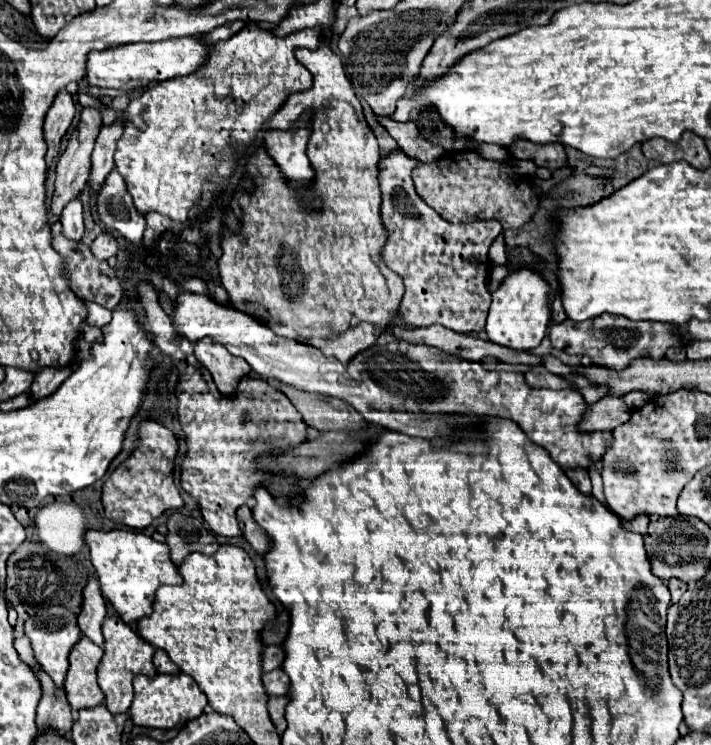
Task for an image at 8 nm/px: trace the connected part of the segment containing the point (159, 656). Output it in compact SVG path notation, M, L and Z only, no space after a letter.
M156 650L156 654L154 654L154 666L156 666L156 670L162 672L162 674L178 674L178 672L180 672L178 666L166 656L164 650Z

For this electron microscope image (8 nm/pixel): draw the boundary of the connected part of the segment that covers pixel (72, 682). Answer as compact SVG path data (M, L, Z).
M82 636L70 650L70 668L66 672L64 690L74 710L96 706L104 700L104 694L96 682L96 666L104 650L90 638Z

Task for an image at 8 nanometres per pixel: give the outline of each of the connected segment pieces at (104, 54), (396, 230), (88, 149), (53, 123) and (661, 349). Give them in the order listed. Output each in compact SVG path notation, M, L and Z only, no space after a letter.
M198 36L170 38L164 42L138 42L122 44L106 50L94 50L86 60L86 82L98 88L116 88L116 90L134 90L138 86L146 88L154 80L168 80L176 76L186 76L194 72L208 58L208 46Z
M400 148L390 150L386 156L380 158L378 164L378 182L382 190L382 226L388 232L388 240L382 248L382 262L402 276L406 292L398 308L398 316L410 324L412 328L442 324L444 328L450 328L460 334L472 334L482 332L486 326L486 314L490 308L490 290L488 290L488 276L492 264L488 258L488 248L494 242L494 238L502 232L502 226L498 220L477 220L470 224L450 224L446 222L436 210L432 210L414 190L410 172L412 168L420 164L420 160L408 156Z
M84 108L82 110L82 120L78 124L78 130L72 134L70 142L68 142L68 148L60 154L58 158L58 164L56 164L56 180L54 180L54 194L52 194L52 202L50 202L50 212L60 218L62 216L62 210L64 206L80 196L80 192L86 188L86 180L90 176L90 154L92 154L92 148L94 148L94 140L100 132L100 126L102 126L102 118L100 118L100 112L94 110L94 108Z
M62 90L54 98L54 104L50 106L50 110L46 114L46 120L44 120L44 140L48 144L46 166L52 166L54 160L58 158L60 146L62 146L62 138L64 138L66 130L70 128L72 118L74 118L72 96L66 90Z
M600 314L596 318L574 322L566 318L564 322L552 322L550 326L550 340L556 350L562 350L566 354L578 354L588 356L592 362L608 366L608 368L626 368L634 358L662 358L670 346L678 342L678 336L674 334L674 326L662 324L662 322L634 322L618 314Z

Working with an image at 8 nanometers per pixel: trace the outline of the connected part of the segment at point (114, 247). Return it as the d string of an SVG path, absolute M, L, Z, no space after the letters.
M100 234L94 242L92 242L92 254L98 258L98 260L108 260L112 256L116 256L118 252L118 242L112 234Z

